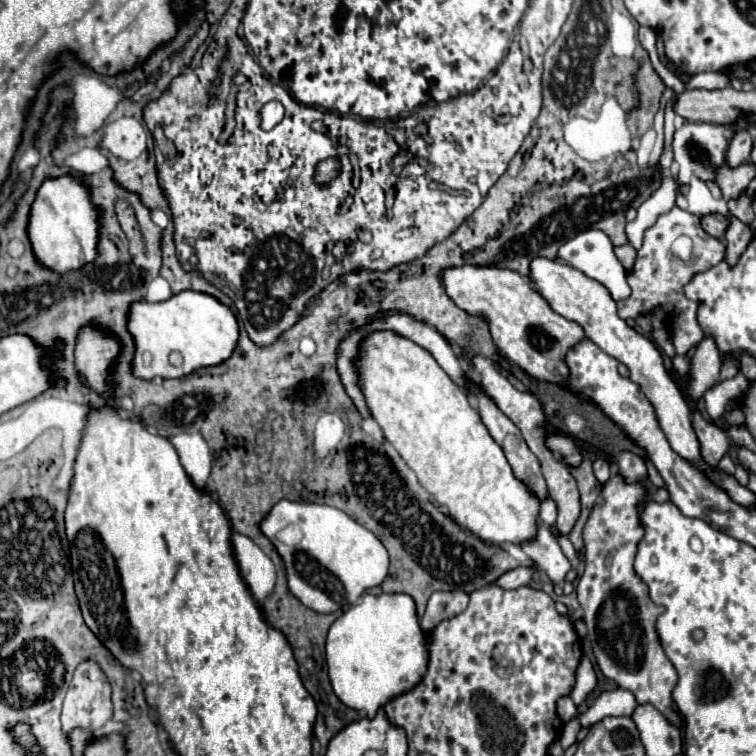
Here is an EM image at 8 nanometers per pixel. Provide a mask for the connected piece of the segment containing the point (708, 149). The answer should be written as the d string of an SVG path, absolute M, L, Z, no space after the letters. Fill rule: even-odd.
M686 122L682 128L674 132L672 140L672 152L674 152L674 162L678 164L678 174L676 174L676 184L686 186L692 176L698 180L716 180L718 168L724 166L726 150L736 134L734 124L710 124L710 122Z

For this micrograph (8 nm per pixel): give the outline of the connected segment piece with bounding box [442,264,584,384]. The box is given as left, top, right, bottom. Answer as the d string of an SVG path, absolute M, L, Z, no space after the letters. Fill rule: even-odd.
M466 264L462 268L444 268L442 284L458 308L488 322L496 348L510 362L538 380L554 384L566 382L568 366L564 356L576 342L584 338L584 330L576 322L556 314L526 278L508 268Z

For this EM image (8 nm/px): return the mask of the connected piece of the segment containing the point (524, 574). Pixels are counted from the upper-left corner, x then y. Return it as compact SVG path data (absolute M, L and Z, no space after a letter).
M524 568L524 570L510 570L504 572L504 576L500 576L500 580L496 580L496 586L504 588L504 590L512 590L512 588L520 588L526 586L532 578L534 570L532 568Z

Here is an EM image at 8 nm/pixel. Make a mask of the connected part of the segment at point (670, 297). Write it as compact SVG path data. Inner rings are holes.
M674 206L670 212L660 214L656 224L646 230L644 234L644 244L638 250L634 268L628 272L628 284L632 288L632 294L626 300L618 302L618 316L628 320L628 318L638 318L638 316L648 316L656 308L662 308L664 314L672 314L674 320L678 320L678 326L672 326L672 342L676 348L676 354L688 354L694 346L700 344L704 338L698 322L696 322L696 302L690 302L684 296L684 284L698 272L712 268L724 258L724 242L720 238L710 236L700 228L700 218L692 216L688 210L682 210ZM688 236L694 242L694 260L684 262L678 256L672 254L672 244L676 238Z

